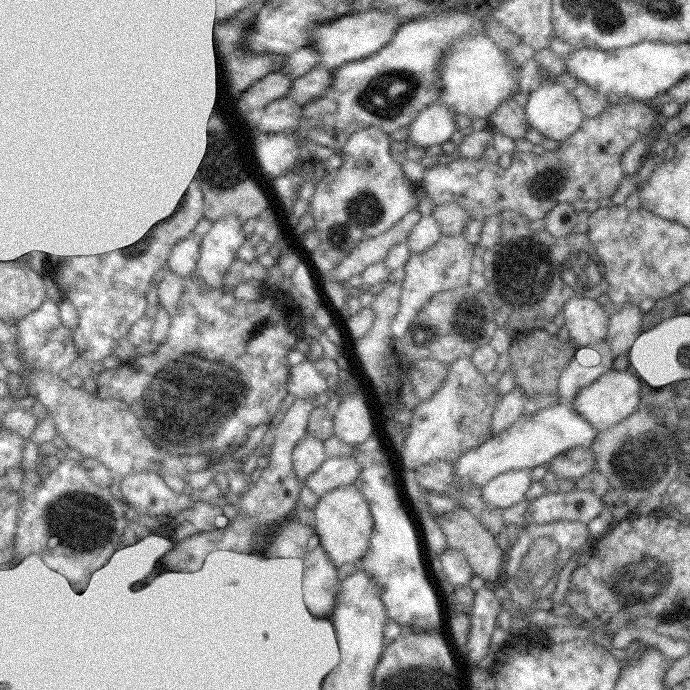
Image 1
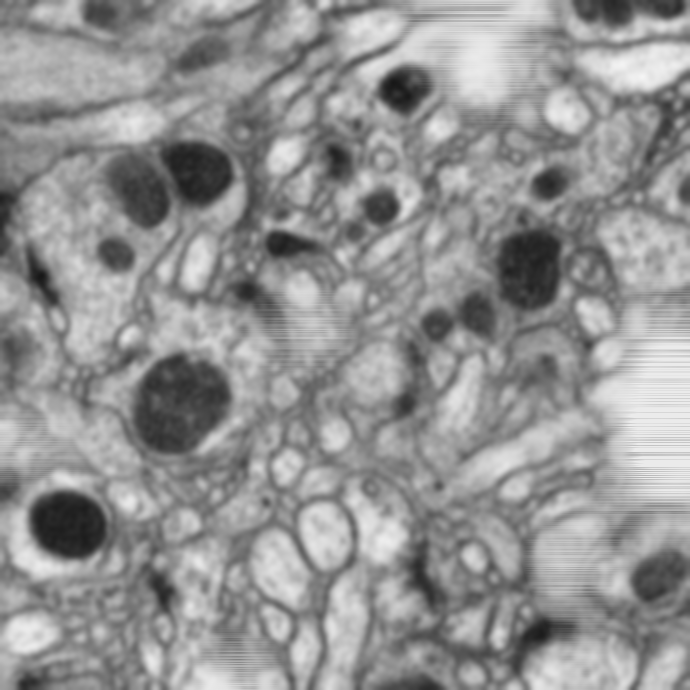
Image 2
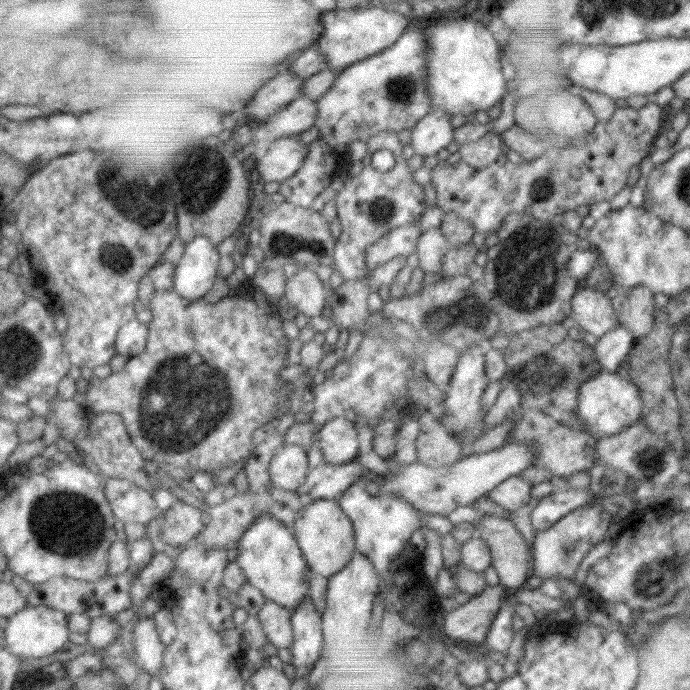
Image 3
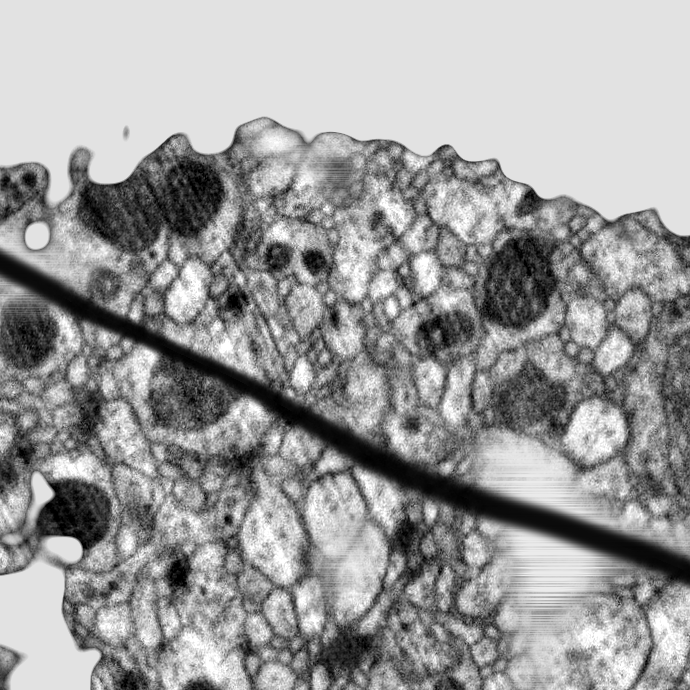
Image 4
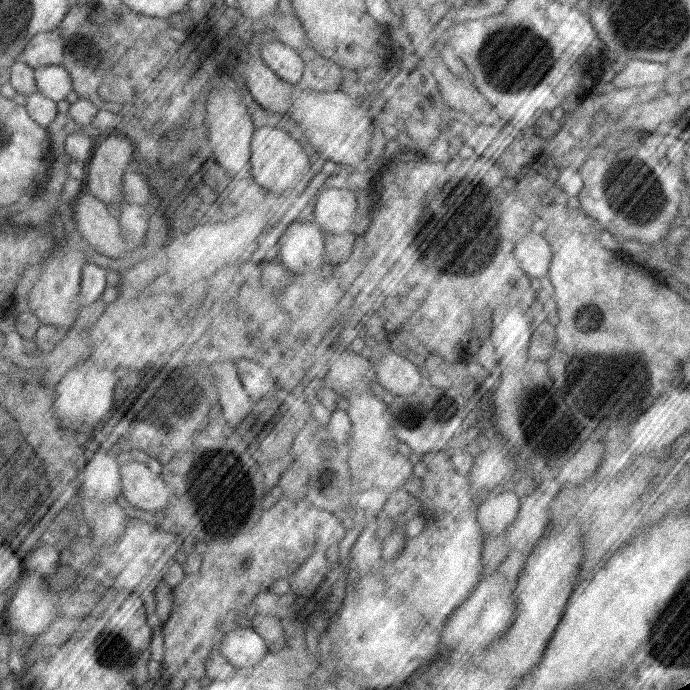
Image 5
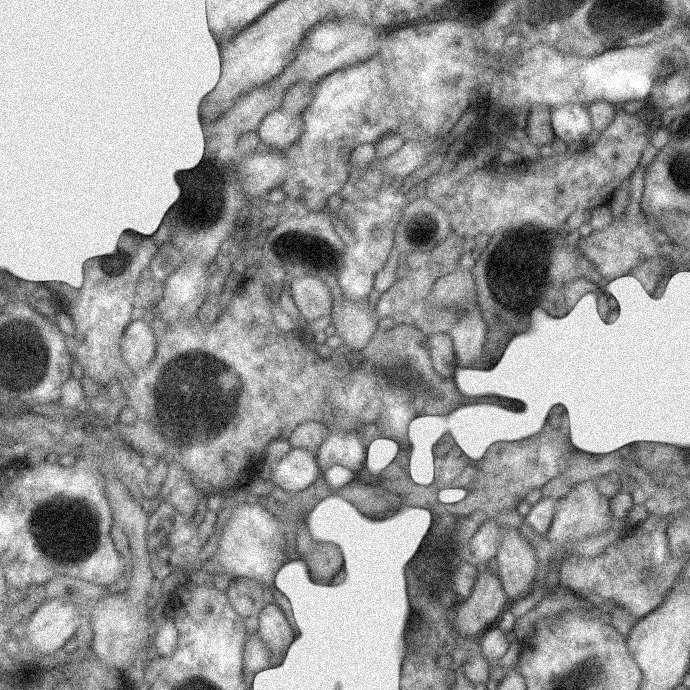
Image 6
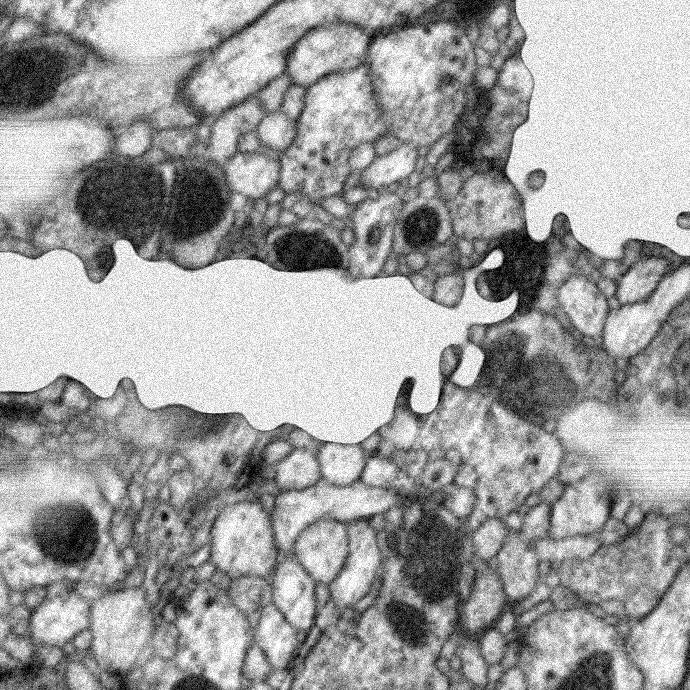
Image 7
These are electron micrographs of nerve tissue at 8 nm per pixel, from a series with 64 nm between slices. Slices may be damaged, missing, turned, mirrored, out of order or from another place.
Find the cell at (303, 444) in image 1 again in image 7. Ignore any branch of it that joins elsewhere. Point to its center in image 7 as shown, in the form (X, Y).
(301, 468)

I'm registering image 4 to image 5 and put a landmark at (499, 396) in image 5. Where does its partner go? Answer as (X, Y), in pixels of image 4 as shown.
(223, 244)

